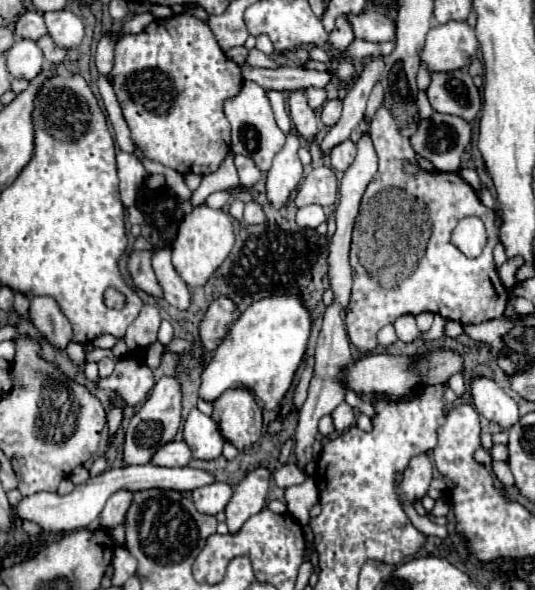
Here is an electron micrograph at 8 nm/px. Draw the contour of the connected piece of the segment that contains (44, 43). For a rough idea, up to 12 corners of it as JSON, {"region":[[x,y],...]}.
{"region":[[48,35],[36,45],[48,63],[62,63],[66,49],[54,45]]}

